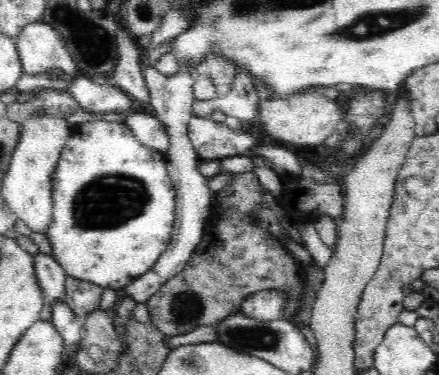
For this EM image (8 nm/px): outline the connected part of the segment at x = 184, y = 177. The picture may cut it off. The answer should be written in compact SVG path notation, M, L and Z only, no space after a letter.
M178 64L177 72L175 72L173 76L165 76L164 74L155 71L153 67L147 65L145 65L142 70L144 81L150 92L150 111L164 123L167 135L169 135L169 150L164 154L167 159L168 175L170 176L171 181L173 181L173 185L175 185L176 210L173 232L171 234L172 238L167 251L157 260L152 270L145 272L145 275L142 275L131 284L122 288L123 292L121 292L121 294L123 294L123 296L131 296L135 303L147 304L148 298L153 296L153 294L157 294L157 291L161 288L162 284L165 284L165 281L175 277L186 268L189 260L194 256L193 252L195 251L195 248L201 243L205 226L207 225L209 218L211 218L213 191L209 189L208 178L199 173L198 164L200 162L200 157L188 137L188 122L194 117L192 107L194 100L191 87L196 81L196 77L199 76L197 73L199 68L199 64L197 64L197 66L192 66L192 64Z

